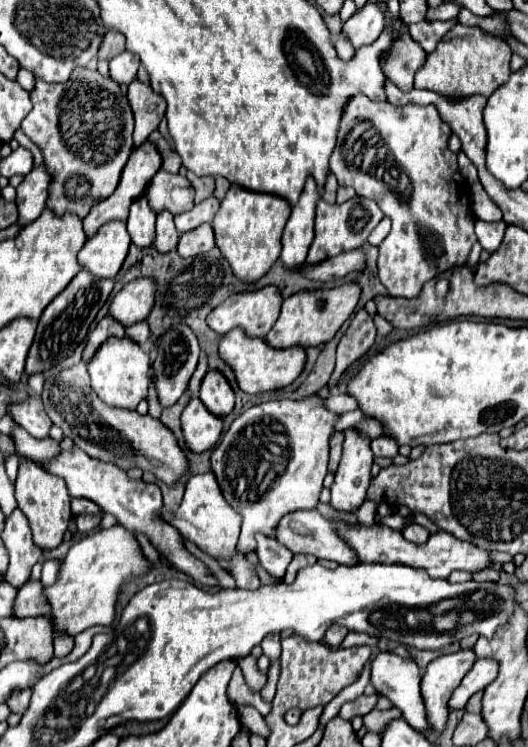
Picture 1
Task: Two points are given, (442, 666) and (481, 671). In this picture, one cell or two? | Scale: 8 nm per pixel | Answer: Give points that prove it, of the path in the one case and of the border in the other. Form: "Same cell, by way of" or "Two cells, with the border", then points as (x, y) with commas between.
Two cells, with the border (452, 712), (449, 703), (450, 696), (453, 695), (455, 689), (461, 684), (463, 677), (469, 672), (472, 664), (478, 658)

